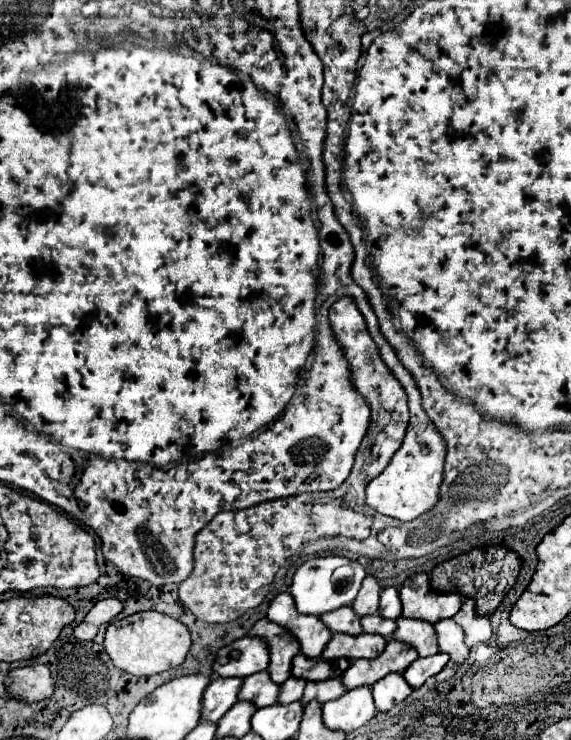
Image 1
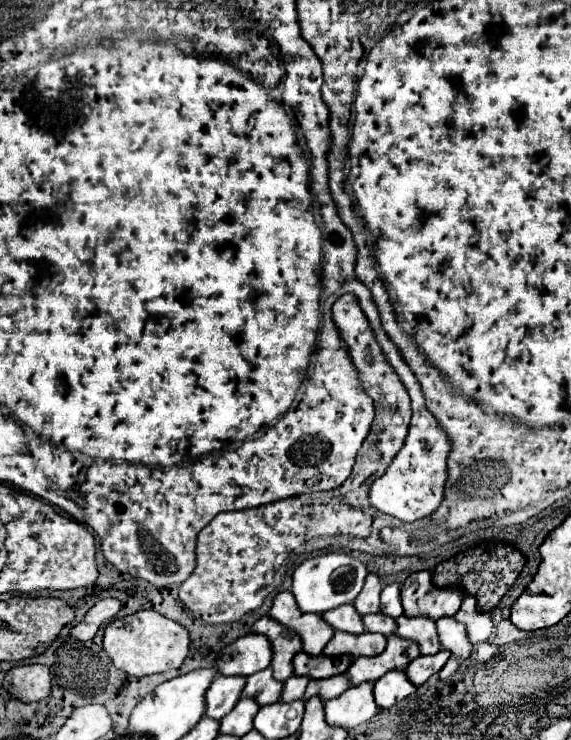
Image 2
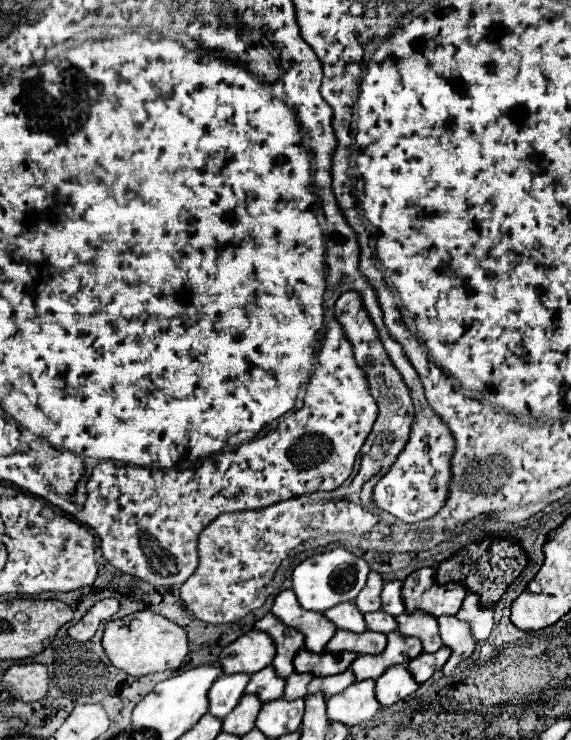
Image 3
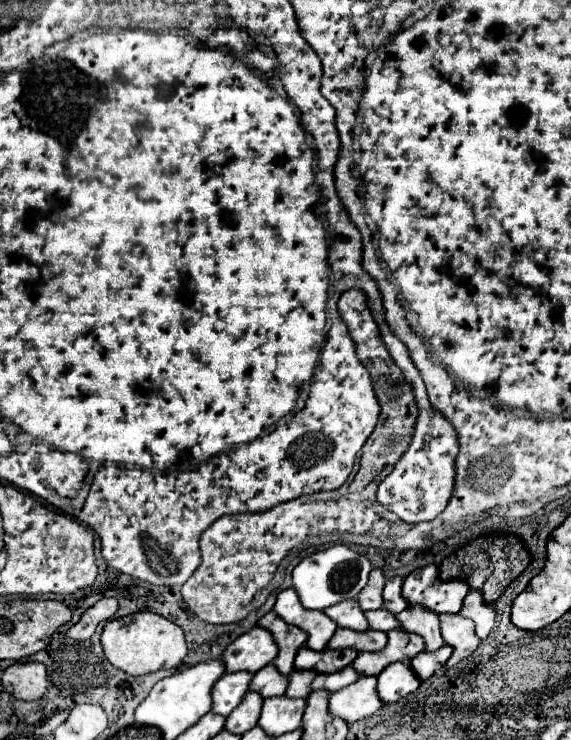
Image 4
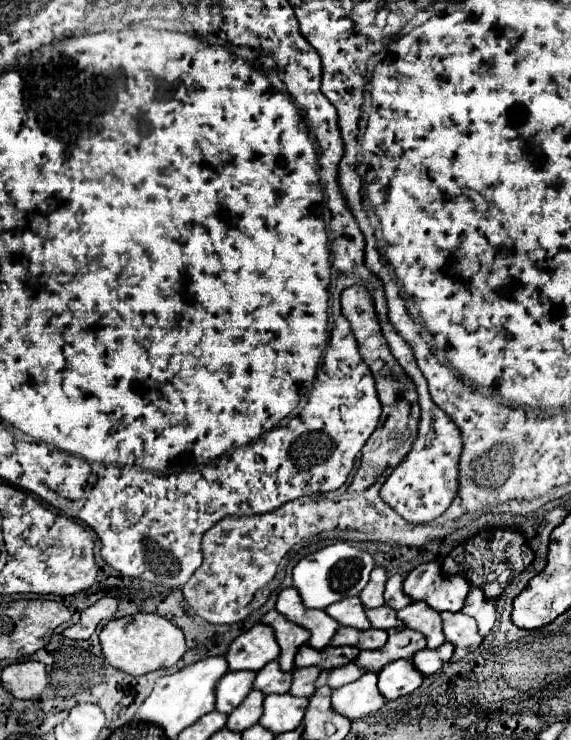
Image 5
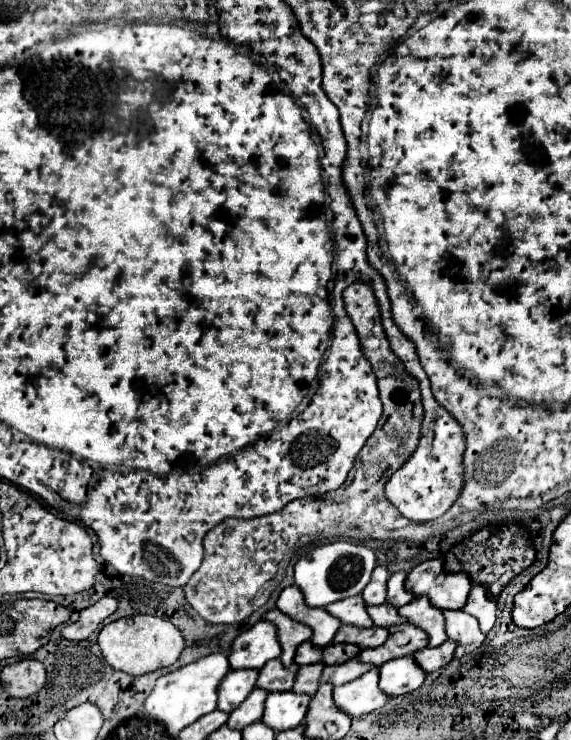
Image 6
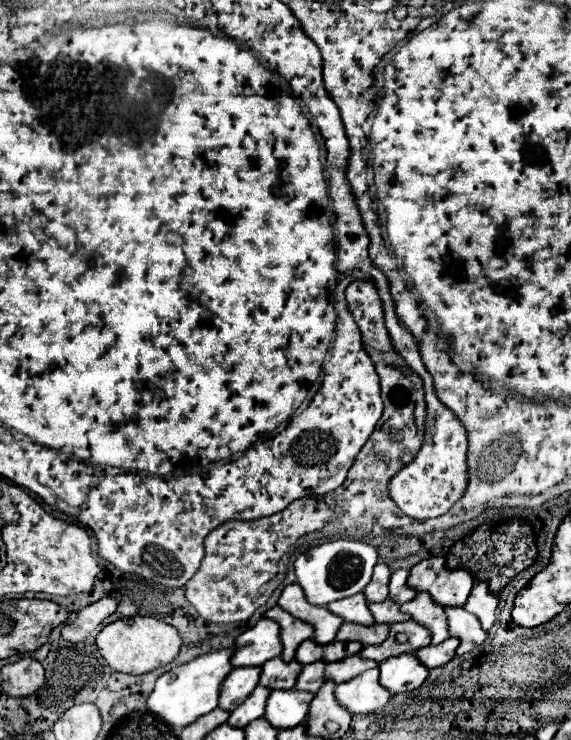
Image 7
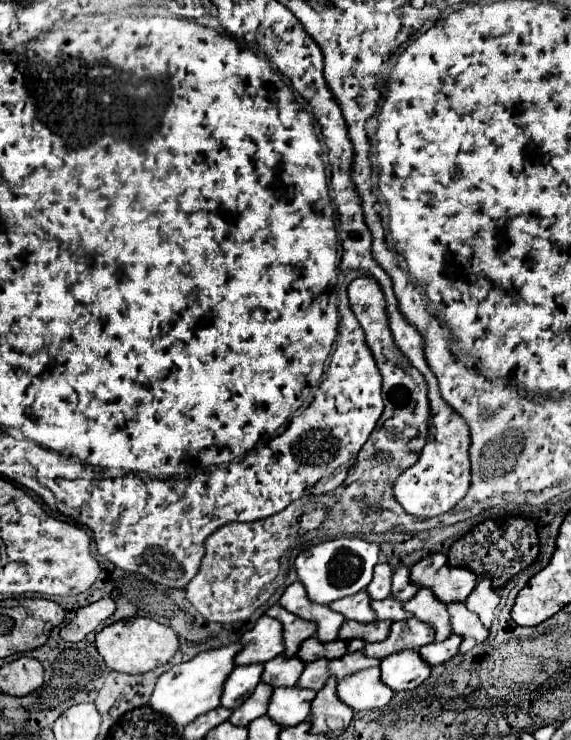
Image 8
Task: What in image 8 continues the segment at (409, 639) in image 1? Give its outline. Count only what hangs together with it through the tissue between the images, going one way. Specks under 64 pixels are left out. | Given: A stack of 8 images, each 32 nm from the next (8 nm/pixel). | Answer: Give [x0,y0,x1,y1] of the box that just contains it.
[404,588,452,642]

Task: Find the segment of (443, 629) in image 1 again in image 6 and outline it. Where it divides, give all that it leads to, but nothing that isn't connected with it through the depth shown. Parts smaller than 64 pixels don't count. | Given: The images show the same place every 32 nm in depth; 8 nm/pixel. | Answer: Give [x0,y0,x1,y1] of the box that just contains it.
[444,610,486,658]

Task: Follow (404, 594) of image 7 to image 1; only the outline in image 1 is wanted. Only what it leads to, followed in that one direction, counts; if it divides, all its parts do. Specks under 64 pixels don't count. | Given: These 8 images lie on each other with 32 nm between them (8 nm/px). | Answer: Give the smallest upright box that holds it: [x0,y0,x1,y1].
[378,588,402,620]

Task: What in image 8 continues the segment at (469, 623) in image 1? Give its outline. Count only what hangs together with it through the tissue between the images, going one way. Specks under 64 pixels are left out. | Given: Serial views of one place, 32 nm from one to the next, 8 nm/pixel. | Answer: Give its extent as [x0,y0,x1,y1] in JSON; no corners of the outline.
[466,578,500,628]

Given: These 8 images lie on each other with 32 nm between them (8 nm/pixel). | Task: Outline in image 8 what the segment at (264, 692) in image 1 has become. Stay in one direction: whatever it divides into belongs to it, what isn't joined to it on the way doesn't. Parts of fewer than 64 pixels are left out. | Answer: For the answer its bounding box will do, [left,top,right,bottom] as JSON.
[262,656,304,688]

